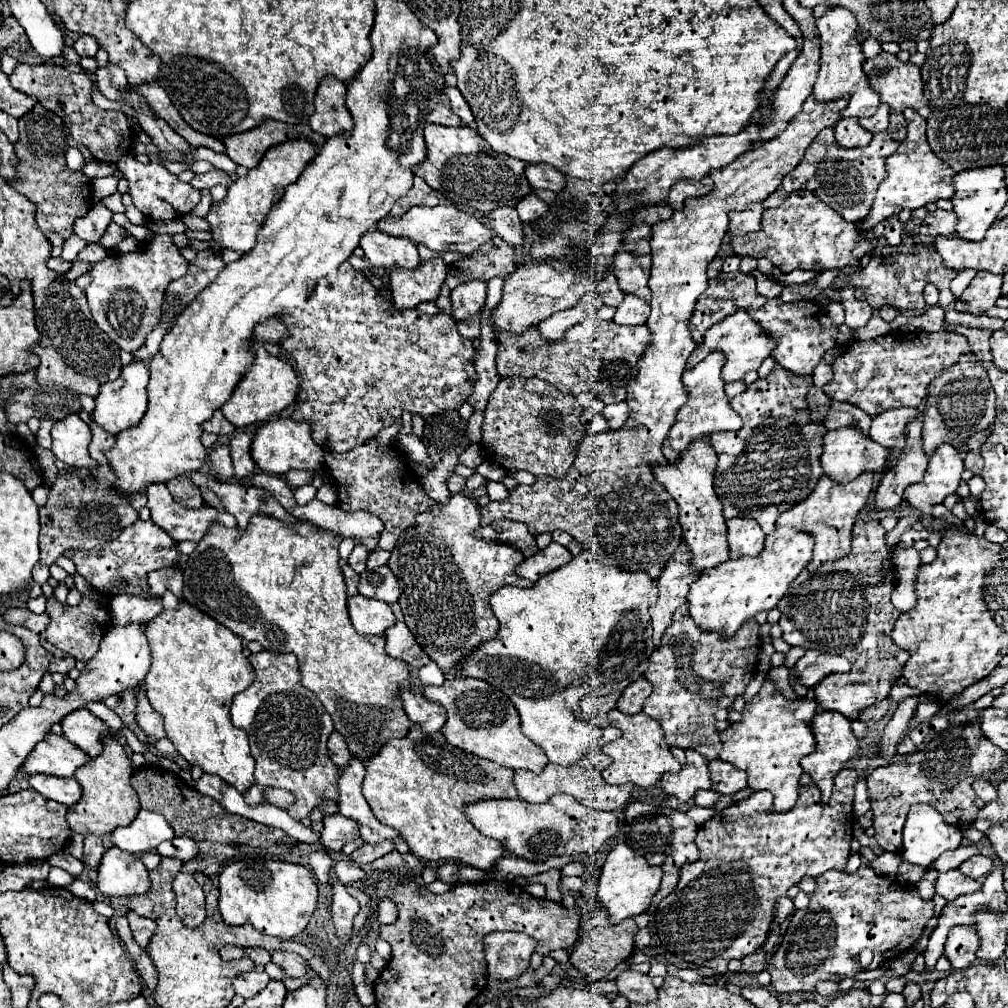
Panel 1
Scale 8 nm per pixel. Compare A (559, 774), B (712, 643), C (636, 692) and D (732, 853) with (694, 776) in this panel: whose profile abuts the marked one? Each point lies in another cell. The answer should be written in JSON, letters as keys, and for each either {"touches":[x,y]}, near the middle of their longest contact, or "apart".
{"A":"apart","B":{"touches":[698,753]},"C":"apart","D":"apart"}

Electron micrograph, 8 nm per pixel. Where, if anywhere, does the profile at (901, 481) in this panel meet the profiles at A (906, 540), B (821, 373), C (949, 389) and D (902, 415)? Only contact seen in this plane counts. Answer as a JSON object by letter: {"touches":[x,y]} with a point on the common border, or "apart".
{"A":"apart","B":"apart","C":{"touches":[921,435]},"D":{"touches":[905,431]}}

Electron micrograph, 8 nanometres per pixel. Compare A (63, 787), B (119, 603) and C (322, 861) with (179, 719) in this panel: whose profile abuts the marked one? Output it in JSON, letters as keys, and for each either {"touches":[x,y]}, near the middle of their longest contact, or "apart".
{"A":"apart","B":{"touches":[160,612]},"C":"apart"}

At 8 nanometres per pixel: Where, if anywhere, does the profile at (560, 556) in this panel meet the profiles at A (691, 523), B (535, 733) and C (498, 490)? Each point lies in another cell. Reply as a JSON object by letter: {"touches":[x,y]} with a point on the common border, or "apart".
{"A":"apart","B":{"touches":[554,570]},"C":"apart"}

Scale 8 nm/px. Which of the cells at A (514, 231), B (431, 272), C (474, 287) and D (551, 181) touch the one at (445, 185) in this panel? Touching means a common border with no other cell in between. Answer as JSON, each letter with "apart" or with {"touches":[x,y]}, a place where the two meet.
{"A":{"touches":[499,207]},"B":"apart","C":"apart","D":{"touches":[526,177]}}

